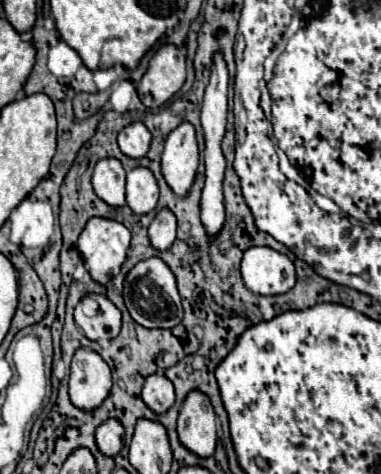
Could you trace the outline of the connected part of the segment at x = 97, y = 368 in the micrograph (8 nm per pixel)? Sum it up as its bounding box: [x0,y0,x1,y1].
[70,350,112,410]

